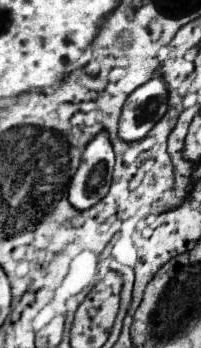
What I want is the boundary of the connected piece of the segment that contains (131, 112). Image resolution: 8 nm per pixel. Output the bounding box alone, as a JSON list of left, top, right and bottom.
[118,74,168,142]

